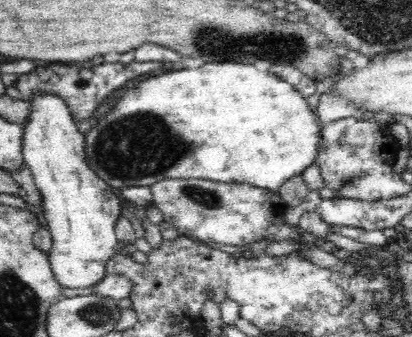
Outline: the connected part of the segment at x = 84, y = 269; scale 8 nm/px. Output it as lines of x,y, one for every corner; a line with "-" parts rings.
38,96
38,98
34,98
30,104
32,104
32,114
30,114
29,122
24,126
23,161
30,165
30,169
32,169
33,179
40,196
40,208
43,210
48,228
52,233
53,246
49,250
49,256
53,272
62,287
74,289
88,288
96,284
96,282
100,282
102,277
106,276
106,273
104,273
106,259
110,258
110,256
114,256
116,253
115,248
118,240
115,235
115,228
116,222
118,222
121,217
119,206
123,201
120,199
116,191
106,181
102,180
102,178
98,176
98,173
94,171
93,167
90,166
88,157
86,156
85,137
77,131
77,128
75,127
76,124
75,122
72,122
64,102
59,98
54,98
53,96

